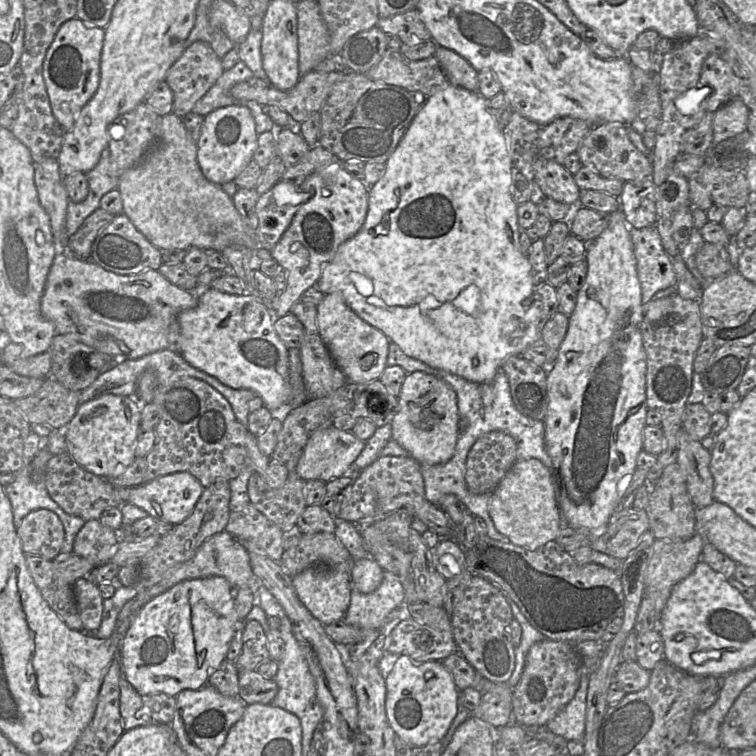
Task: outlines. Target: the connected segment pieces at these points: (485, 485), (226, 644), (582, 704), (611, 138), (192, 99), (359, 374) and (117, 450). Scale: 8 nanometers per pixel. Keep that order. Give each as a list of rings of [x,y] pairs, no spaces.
[[[502,431],[483,434],[471,447],[466,460],[465,482],[473,494],[493,492],[517,461],[515,439]]]
[[[222,576],[189,579],[156,596],[139,610],[122,641],[120,652],[123,675],[139,695],[145,699],[157,693],[175,697],[182,690],[199,690],[208,683],[209,677],[226,659],[238,629],[235,590]]]
[[[581,673],[579,688],[573,699],[547,723],[547,728],[567,742],[583,742],[586,731],[588,673]]]
[[[620,122],[599,123],[583,138],[577,154],[581,163],[606,178],[618,178],[624,182],[652,178],[653,163],[651,155],[643,154],[631,142],[627,125]]]
[[[204,41],[187,46],[180,57],[170,66],[164,81],[173,93],[172,113],[179,118],[191,112],[194,105],[207,93],[223,74],[222,59]]]
[[[340,293],[324,294],[317,306],[317,323],[324,344],[348,381],[368,383],[380,378],[387,366],[390,340],[352,311]]]
[[[104,394],[79,404],[78,409],[63,430],[68,453],[89,472],[104,478],[122,473],[136,458],[135,446],[140,434],[141,403],[134,396]]]

